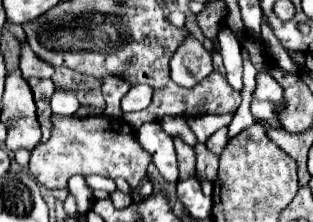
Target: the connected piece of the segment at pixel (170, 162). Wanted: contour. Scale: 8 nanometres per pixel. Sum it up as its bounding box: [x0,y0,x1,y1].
[138,122,178,182]

